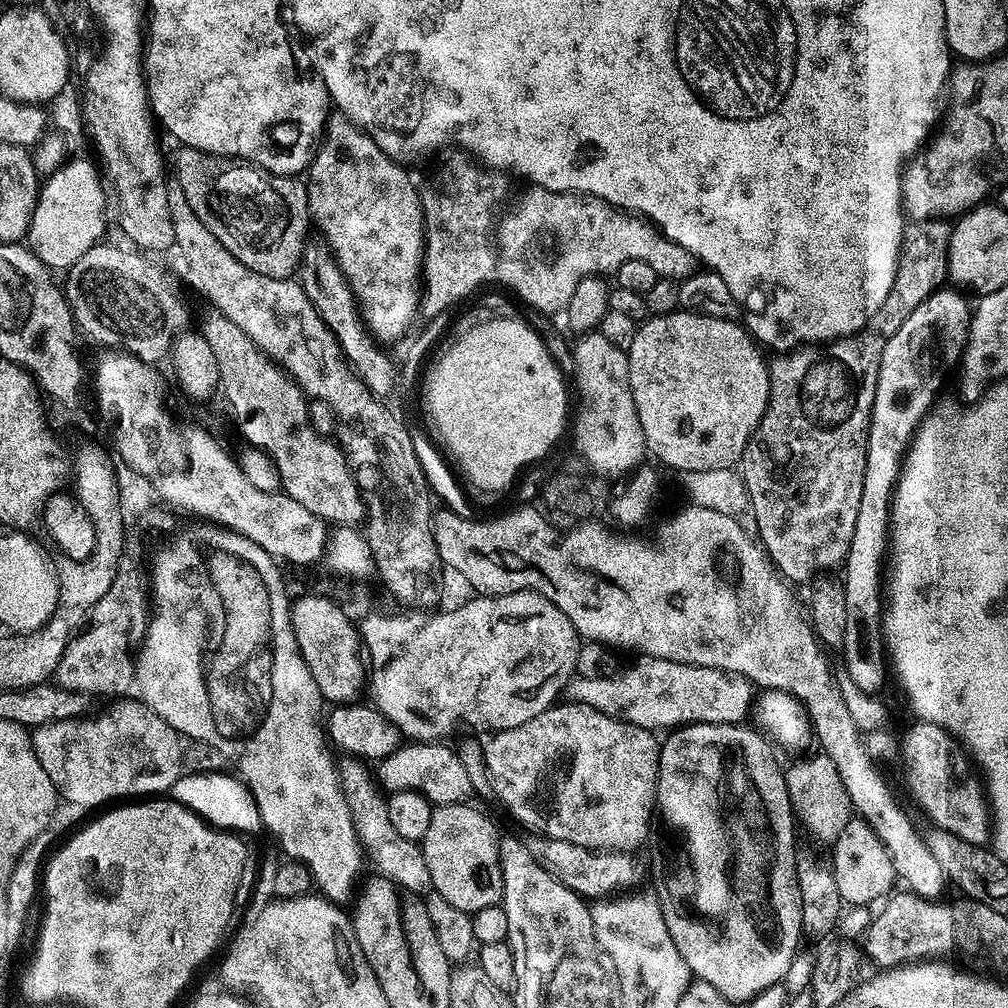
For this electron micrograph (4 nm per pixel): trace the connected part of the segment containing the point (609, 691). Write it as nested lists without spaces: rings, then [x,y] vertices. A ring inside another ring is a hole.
[[[669,660],[643,661],[644,666],[632,668],[621,676],[602,674],[598,678],[582,680],[573,678],[568,681],[566,696],[573,704],[589,704],[594,710],[606,714],[615,720],[625,720],[639,728],[657,730],[656,728],[675,729],[686,724],[740,724],[749,718],[754,708],[754,688],[749,681],[739,674],[721,672],[719,668],[694,666]]]

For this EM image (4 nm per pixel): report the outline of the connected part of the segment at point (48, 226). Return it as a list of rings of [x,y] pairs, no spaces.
[[[71,160],[61,164],[39,185],[39,196],[33,208],[26,237],[30,251],[52,270],[71,268],[74,262],[78,262],[78,258],[82,258],[82,254],[86,254],[86,250],[105,239],[104,184],[100,181],[100,172],[88,160]]]

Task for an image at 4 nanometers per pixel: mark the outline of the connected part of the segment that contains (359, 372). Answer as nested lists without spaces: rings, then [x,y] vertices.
[[[309,242],[304,245],[304,257],[301,258],[298,269],[298,282],[304,287],[304,293],[310,298],[310,302],[318,310],[318,314],[326,322],[328,329],[334,334],[334,338],[340,343],[344,359],[351,364],[352,371],[363,380],[372,395],[384,398],[383,396],[388,391],[391,393],[397,387],[397,369],[394,364],[392,368],[391,358],[380,349],[383,347],[364,327],[356,296],[352,293],[352,287],[342,274],[342,270],[327,244]]]

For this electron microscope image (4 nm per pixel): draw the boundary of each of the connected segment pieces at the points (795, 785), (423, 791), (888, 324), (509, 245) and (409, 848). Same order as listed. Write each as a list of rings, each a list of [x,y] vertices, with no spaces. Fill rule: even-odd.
[[[817,754],[800,760],[791,769],[784,773],[784,781],[788,787],[788,793],[792,799],[793,813],[810,835],[821,840],[825,846],[835,844],[840,831],[848,825],[854,814],[852,800],[846,794],[846,786],[842,786],[842,778],[834,766],[834,762],[828,756]]]
[[[412,742],[400,746],[396,752],[379,761],[378,784],[385,793],[403,794],[415,792],[425,796],[433,804],[462,804],[471,801],[474,781],[462,766],[459,751],[446,748],[442,742]]]
[[[937,218],[913,223],[905,231],[894,286],[886,302],[882,302],[861,332],[829,343],[823,351],[796,350],[791,354],[777,355],[780,357],[771,361],[768,409],[744,447],[742,475],[752,503],[751,519],[756,520],[760,540],[764,543],[763,551],[785,581],[808,580],[819,568],[843,565],[848,556],[850,538],[854,538],[854,522],[858,522],[858,506],[862,502],[868,423],[872,420],[882,350],[889,336],[893,336],[898,326],[910,318],[912,311],[948,280],[948,247],[952,230],[953,225],[947,219]]]
[[[535,186],[505,214],[499,217],[494,228],[494,243],[504,247],[504,259],[501,265],[504,280],[516,285],[520,290],[519,299],[529,308],[537,308],[540,312],[554,312],[567,309],[570,298],[587,276],[614,274],[622,262],[647,262],[657,277],[665,280],[687,280],[697,271],[698,261],[682,246],[673,240],[667,240],[660,229],[650,220],[644,219],[622,208],[608,204],[602,198],[594,198],[583,192],[555,192]]]
[[[344,758],[338,764],[340,773],[340,789],[344,792],[346,802],[350,806],[352,821],[356,833],[363,844],[367,857],[376,863],[375,871],[380,876],[392,880],[393,883],[408,892],[428,892],[432,886],[430,869],[426,867],[423,847],[415,840],[402,838],[398,830],[394,830],[388,813],[388,800],[382,795],[381,789],[374,783],[374,772],[360,758]]]

